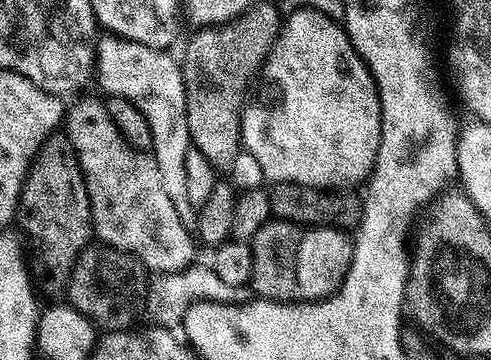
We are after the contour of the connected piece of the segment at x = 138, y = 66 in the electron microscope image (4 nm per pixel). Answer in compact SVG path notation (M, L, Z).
M103 35L98 38L95 51L94 72L99 77L99 85L104 89L104 94L112 97L124 97L129 99L149 119L149 131L153 131L153 143L150 152L157 163L157 171L161 171L161 183L173 199L173 207L177 207L177 215L184 225L191 227L195 224L197 210L189 203L189 194L185 183L185 155L193 147L189 135L189 123L185 111L185 83L183 82L183 71L178 60L171 58L172 54L160 51L153 47L145 47L141 43L127 41L124 37L114 35Z

